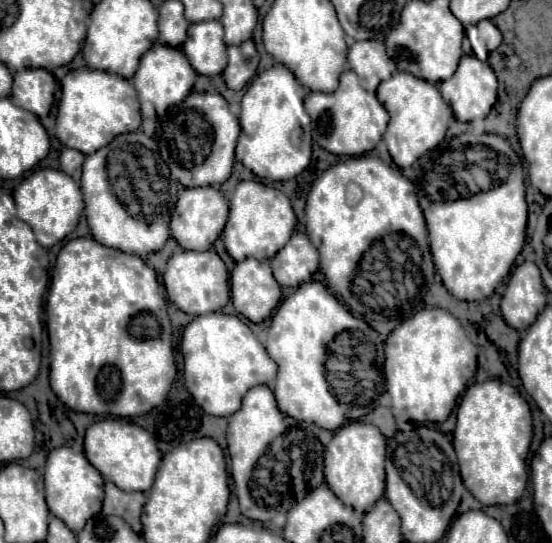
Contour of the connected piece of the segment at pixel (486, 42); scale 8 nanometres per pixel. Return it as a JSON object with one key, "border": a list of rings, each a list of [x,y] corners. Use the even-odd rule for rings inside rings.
{"border":[[[489,19],[467,27],[465,33],[475,57],[481,61],[488,59],[493,49],[497,49],[501,43],[501,31]]]}

